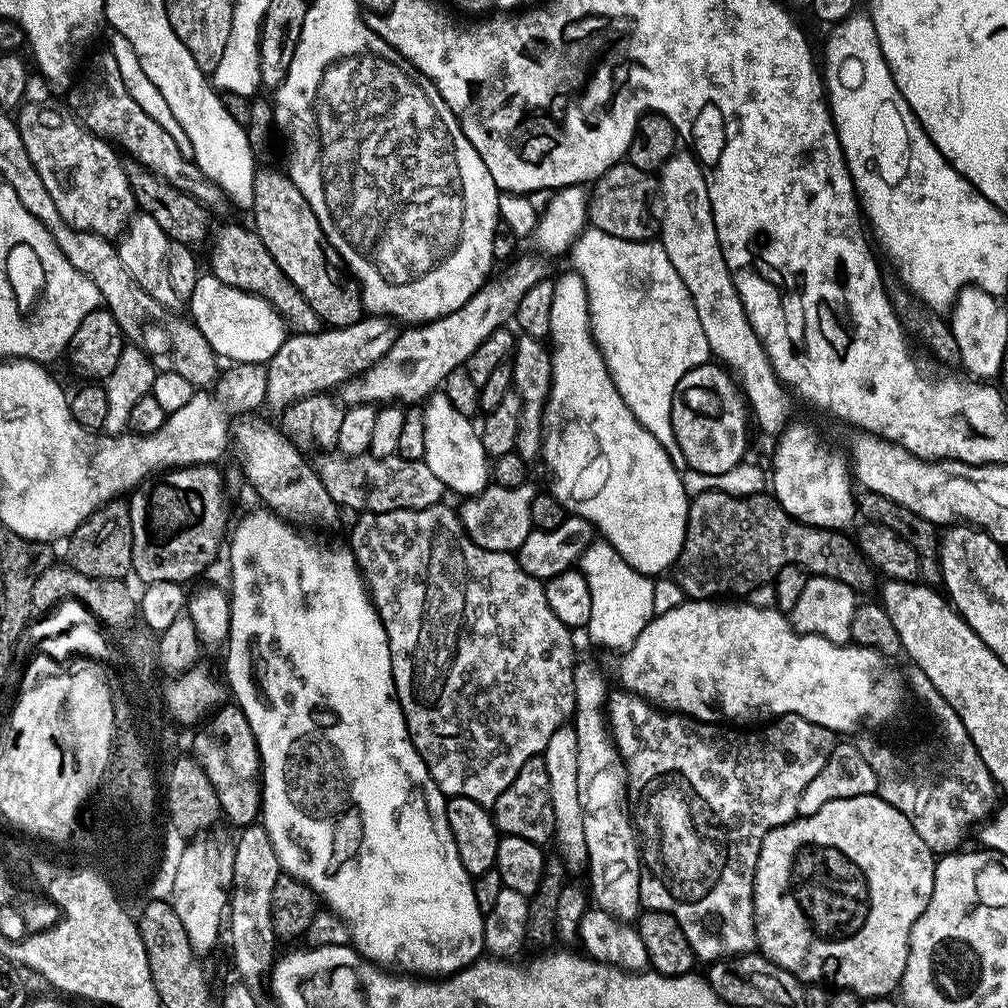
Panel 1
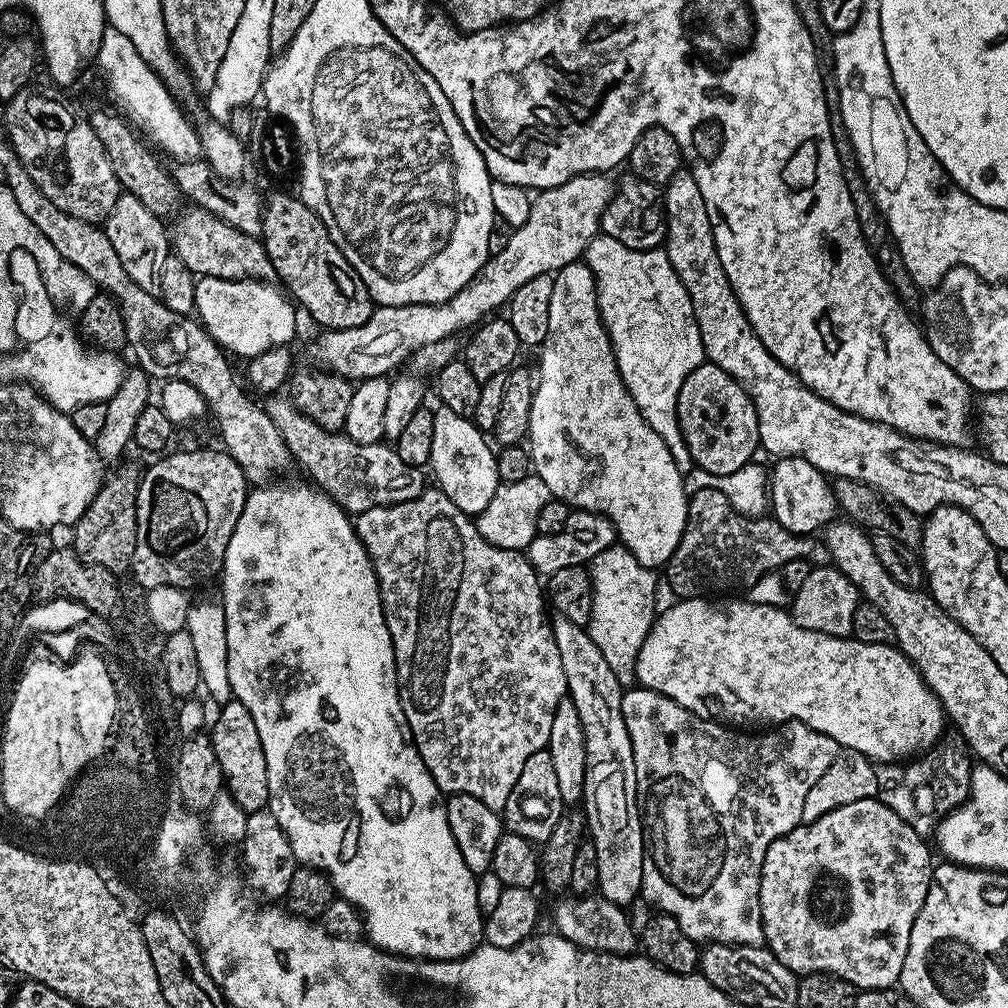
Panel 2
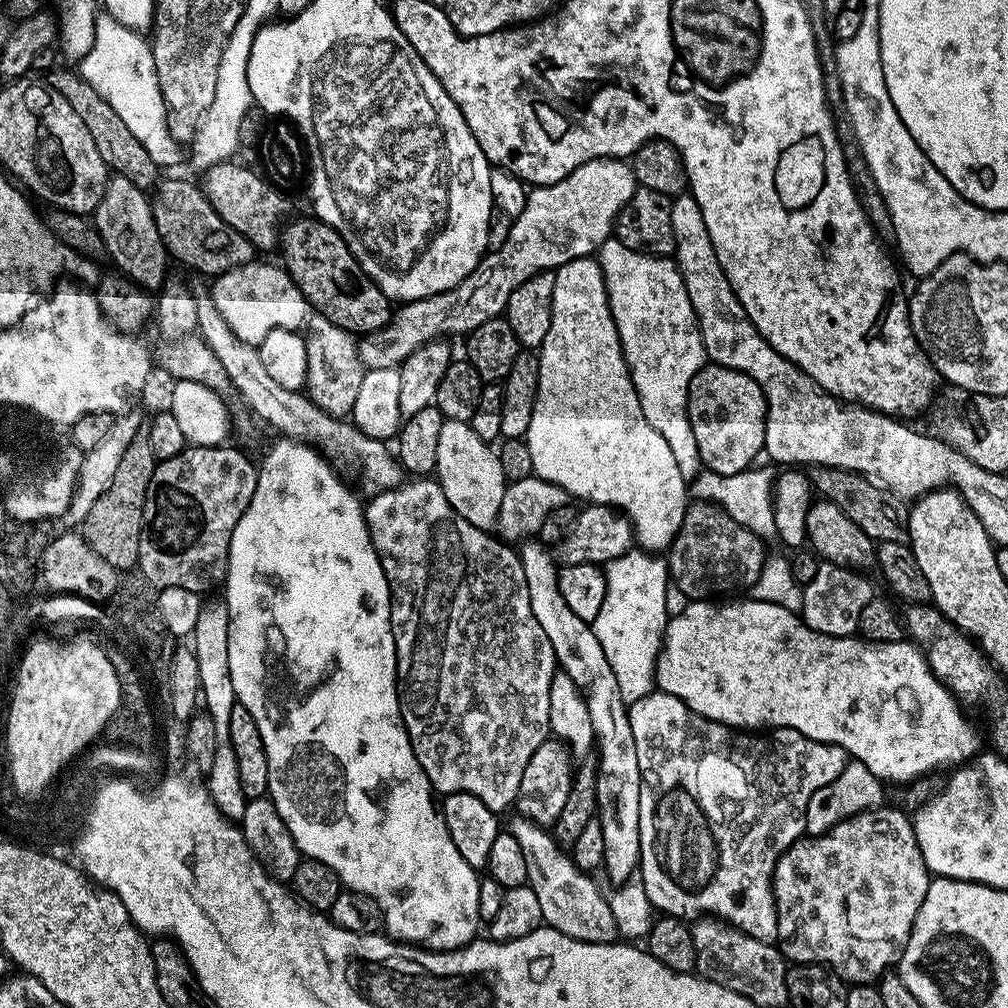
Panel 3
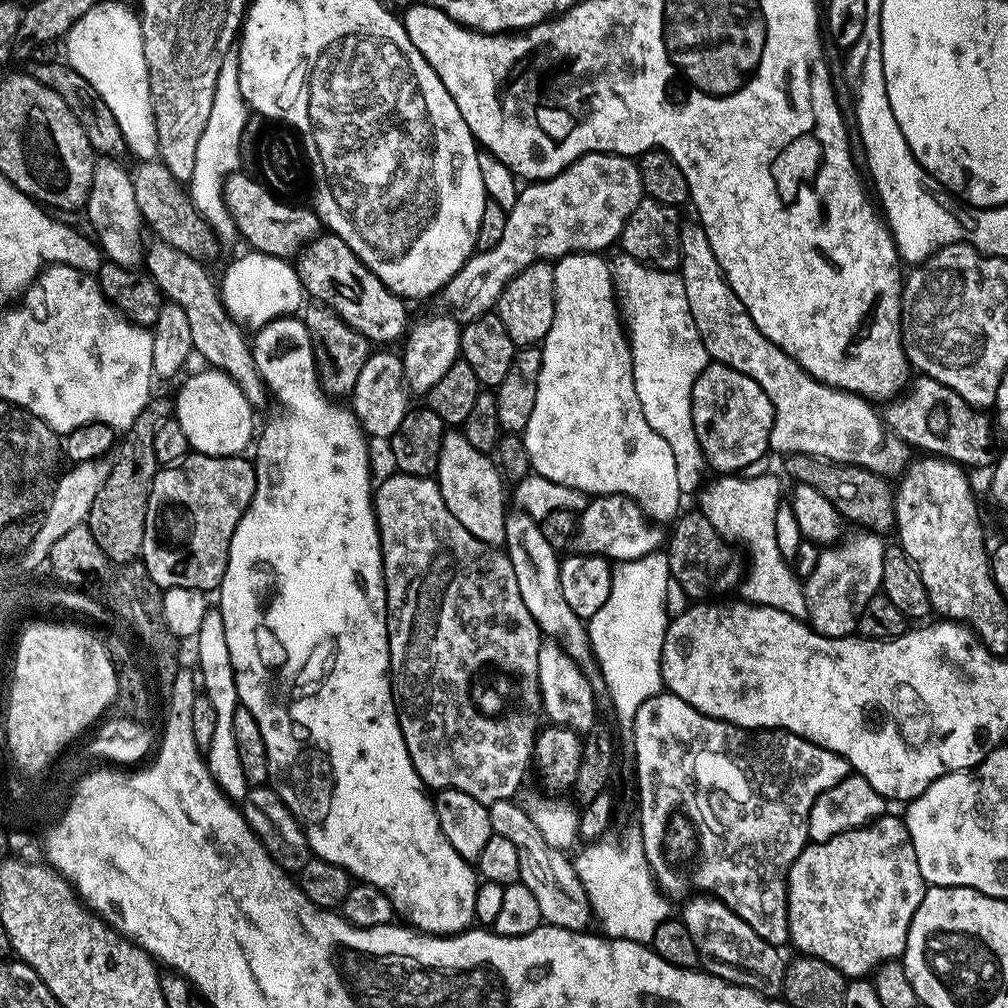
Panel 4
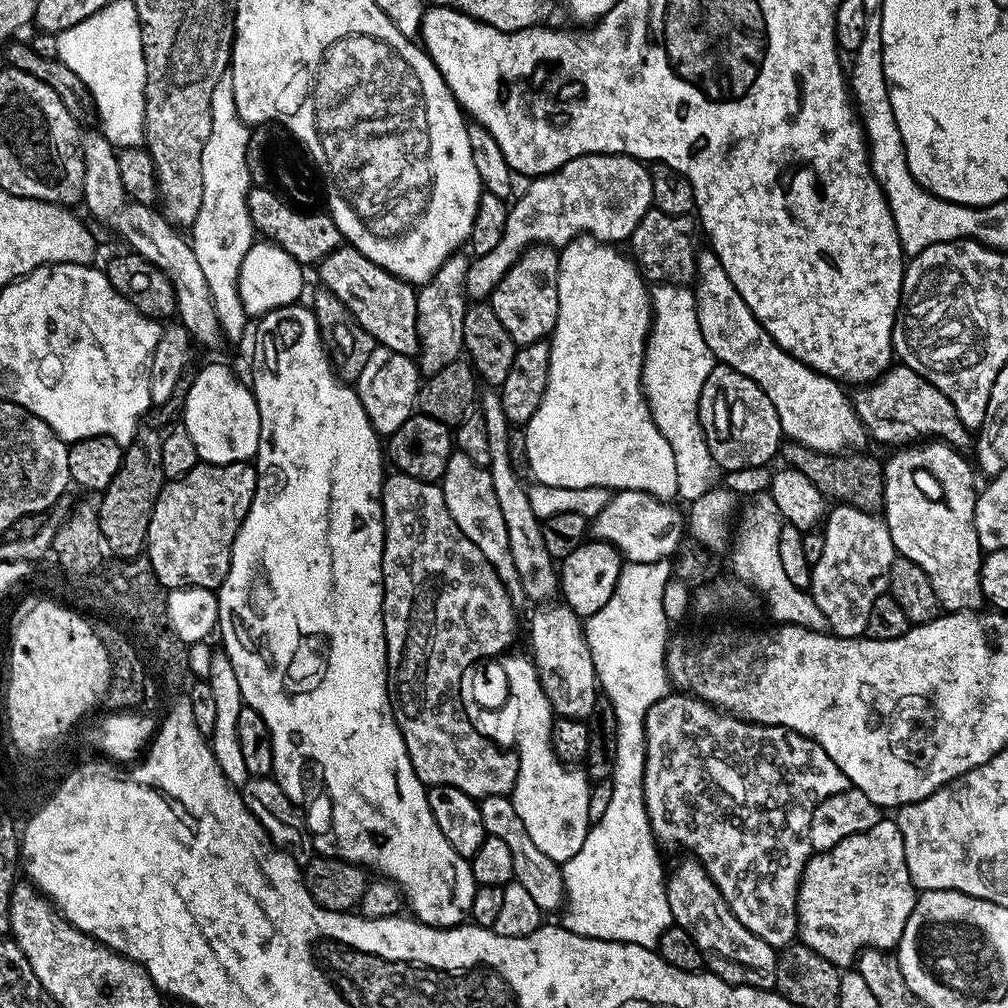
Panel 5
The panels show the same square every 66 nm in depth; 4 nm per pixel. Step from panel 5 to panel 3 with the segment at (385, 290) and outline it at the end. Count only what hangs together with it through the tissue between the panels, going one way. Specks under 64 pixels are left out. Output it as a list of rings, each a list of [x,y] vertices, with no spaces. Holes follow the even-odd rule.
[[[315,218],[291,220],[289,219],[283,225],[278,252],[284,255],[284,261],[282,261],[283,269],[288,272],[290,279],[297,284],[298,290],[308,300],[309,305],[319,315],[325,316],[330,322],[342,326],[353,334],[367,334],[386,327],[394,313],[393,305],[388,297],[382,294],[382,290],[378,285],[364,273],[362,266],[350,254],[344,239],[333,228],[326,226]]]

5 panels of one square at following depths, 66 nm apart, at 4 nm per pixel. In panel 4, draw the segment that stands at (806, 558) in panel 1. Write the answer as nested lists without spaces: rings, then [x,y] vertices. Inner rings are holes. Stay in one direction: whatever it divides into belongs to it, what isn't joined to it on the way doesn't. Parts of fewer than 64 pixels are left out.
[[[699,510],[685,511],[675,521],[676,529],[666,540],[668,571],[671,579],[696,602],[703,601],[711,592],[728,592],[741,583],[746,572],[746,564],[735,552],[733,545],[712,528],[710,522]]]

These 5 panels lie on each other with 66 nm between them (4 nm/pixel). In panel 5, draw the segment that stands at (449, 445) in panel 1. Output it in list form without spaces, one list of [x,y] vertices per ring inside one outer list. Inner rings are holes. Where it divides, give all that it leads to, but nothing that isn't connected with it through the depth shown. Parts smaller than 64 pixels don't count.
[[[453,451],[450,462],[446,462],[444,478],[439,481],[439,486],[444,492],[446,510],[450,510],[450,518],[458,522],[458,530],[462,530],[462,534],[466,534],[466,538],[470,538],[470,542],[474,542],[474,546],[482,550],[490,566],[494,566],[500,581],[508,586],[509,592],[519,593],[520,575],[508,549],[506,518],[502,518],[502,509],[499,508],[498,498],[494,495],[494,482],[487,467],[472,461],[464,452]]]

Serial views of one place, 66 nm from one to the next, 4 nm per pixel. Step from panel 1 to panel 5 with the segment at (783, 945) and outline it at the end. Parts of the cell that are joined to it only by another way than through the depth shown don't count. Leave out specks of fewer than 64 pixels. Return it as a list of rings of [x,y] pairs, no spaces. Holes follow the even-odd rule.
[[[882,818],[874,826],[870,826],[870,830],[859,832],[858,834],[850,834],[850,838],[842,838],[842,842],[838,842],[838,846],[834,846],[829,852],[821,852],[808,857],[808,864],[804,868],[804,872],[800,876],[800,889],[796,895],[796,927],[798,929],[799,943],[806,945],[810,950],[814,950],[818,954],[822,954],[822,958],[826,958],[830,963],[835,964],[841,970],[848,970],[856,963],[857,956],[866,948],[883,948],[892,950],[897,947],[902,938],[902,930],[906,930],[906,922],[910,918],[910,914],[916,905],[918,889],[910,878],[910,870],[906,866],[906,850],[902,842],[902,830],[896,825],[895,819]]]

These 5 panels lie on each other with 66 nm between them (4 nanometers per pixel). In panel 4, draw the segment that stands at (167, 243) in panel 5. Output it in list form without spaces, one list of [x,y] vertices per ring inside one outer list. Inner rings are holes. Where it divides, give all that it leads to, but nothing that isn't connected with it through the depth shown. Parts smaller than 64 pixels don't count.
[[[157,238],[147,245],[146,271],[169,301],[186,310],[195,355],[200,355],[208,363],[205,365],[215,371],[225,372],[239,386],[242,394],[246,394],[253,409],[260,410],[270,400],[270,392],[256,369],[249,337],[244,337],[245,329],[224,308],[217,281],[212,281],[211,274],[204,267],[201,261],[195,260],[190,254],[184,254],[182,250],[176,250],[174,246]]]

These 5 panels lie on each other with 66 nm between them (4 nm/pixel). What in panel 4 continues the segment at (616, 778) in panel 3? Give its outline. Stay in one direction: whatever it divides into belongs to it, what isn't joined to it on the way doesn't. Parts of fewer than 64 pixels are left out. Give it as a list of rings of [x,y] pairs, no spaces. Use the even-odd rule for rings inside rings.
[[[519,510],[509,511],[506,515],[506,534],[502,548],[508,553],[514,566],[514,576],[518,578],[518,592],[522,594],[522,602],[526,602],[526,610],[530,610],[530,618],[534,618],[541,633],[550,637],[576,659],[576,663],[587,674],[592,689],[598,694],[603,693],[604,675],[600,673],[600,667],[592,655],[592,643],[585,621],[580,620],[574,610],[570,610],[570,605],[562,594],[562,581],[558,578],[561,557],[558,550],[550,546],[550,542],[546,542],[540,529],[540,521]]]

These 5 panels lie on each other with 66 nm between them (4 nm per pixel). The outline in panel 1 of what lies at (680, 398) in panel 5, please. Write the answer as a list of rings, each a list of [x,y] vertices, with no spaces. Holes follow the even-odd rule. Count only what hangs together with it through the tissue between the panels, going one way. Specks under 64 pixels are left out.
[[[585,230],[572,243],[571,256],[571,267],[586,286],[592,337],[614,378],[614,386],[618,386],[618,394],[622,394],[626,406],[630,406],[634,418],[638,418],[638,422],[658,438],[672,459],[672,465],[678,470],[687,469],[686,458],[674,438],[672,399],[678,382],[682,382],[690,370],[709,363],[710,353],[706,334],[702,334],[702,322],[698,322],[698,310],[694,310],[690,290],[686,290],[686,282],[678,278],[678,270],[674,270],[674,262],[670,262],[663,244],[652,240],[623,240],[614,238],[614,234]]]

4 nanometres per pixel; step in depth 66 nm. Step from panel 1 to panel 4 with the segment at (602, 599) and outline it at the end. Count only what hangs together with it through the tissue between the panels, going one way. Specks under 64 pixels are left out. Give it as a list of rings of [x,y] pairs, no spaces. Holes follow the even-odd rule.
[[[657,550],[642,558],[619,561],[612,569],[610,598],[586,624],[592,655],[604,675],[606,696],[616,707],[615,723],[620,723],[624,730],[631,729],[638,706],[662,690],[660,659],[670,619],[668,584],[670,588],[667,551]]]

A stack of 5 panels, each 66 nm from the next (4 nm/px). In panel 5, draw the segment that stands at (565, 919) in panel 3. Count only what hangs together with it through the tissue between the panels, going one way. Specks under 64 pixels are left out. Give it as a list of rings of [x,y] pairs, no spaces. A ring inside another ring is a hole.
[[[486,796],[479,801],[480,813],[482,814],[482,826],[485,833],[494,838],[502,838],[506,846],[510,846],[510,855],[514,858],[514,880],[525,888],[538,902],[541,913],[548,914],[561,907],[565,903],[564,874],[561,865],[556,864],[538,846],[530,834],[526,834],[526,826],[522,826],[522,818],[518,818],[518,810],[514,810],[511,799],[508,796]]]

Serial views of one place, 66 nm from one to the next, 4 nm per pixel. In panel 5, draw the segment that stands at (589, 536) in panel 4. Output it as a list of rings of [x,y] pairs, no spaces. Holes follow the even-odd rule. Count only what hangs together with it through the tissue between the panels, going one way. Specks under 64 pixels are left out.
[[[621,488],[608,497],[606,506],[590,520],[591,539],[613,544],[627,563],[658,562],[677,555],[680,539],[686,536],[686,516],[675,508],[675,503],[659,500],[648,492]]]

